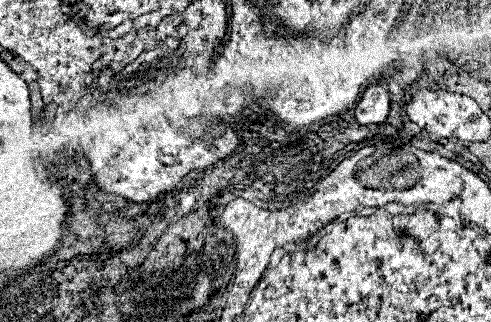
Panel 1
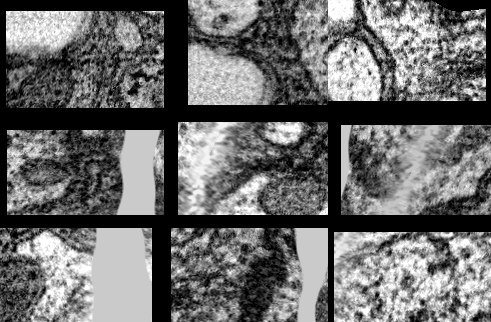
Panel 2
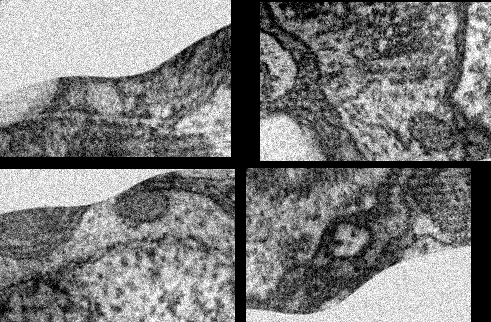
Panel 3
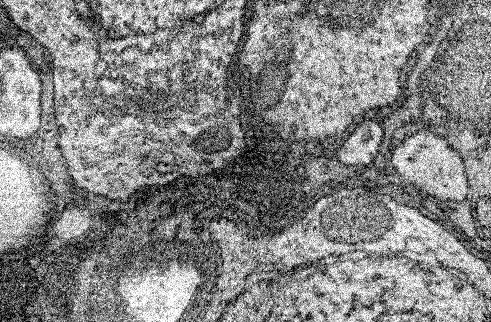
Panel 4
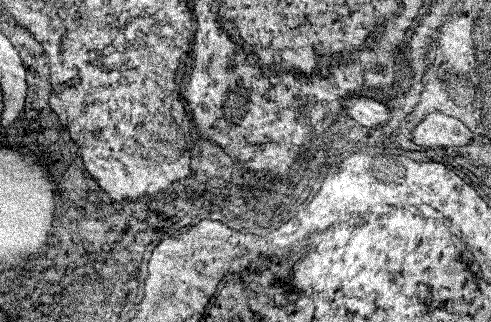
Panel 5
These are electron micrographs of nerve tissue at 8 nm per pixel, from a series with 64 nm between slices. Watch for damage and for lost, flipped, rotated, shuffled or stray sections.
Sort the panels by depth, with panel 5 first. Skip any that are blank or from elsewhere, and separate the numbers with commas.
5, 3, 2, 1, 4

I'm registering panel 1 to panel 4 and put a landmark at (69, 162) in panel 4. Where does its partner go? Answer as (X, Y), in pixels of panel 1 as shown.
(83, 162)

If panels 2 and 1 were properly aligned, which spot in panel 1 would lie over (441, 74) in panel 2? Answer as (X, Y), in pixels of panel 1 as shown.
(99, 78)

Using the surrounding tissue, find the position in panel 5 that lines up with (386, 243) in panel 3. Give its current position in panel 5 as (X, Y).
(393, 114)

